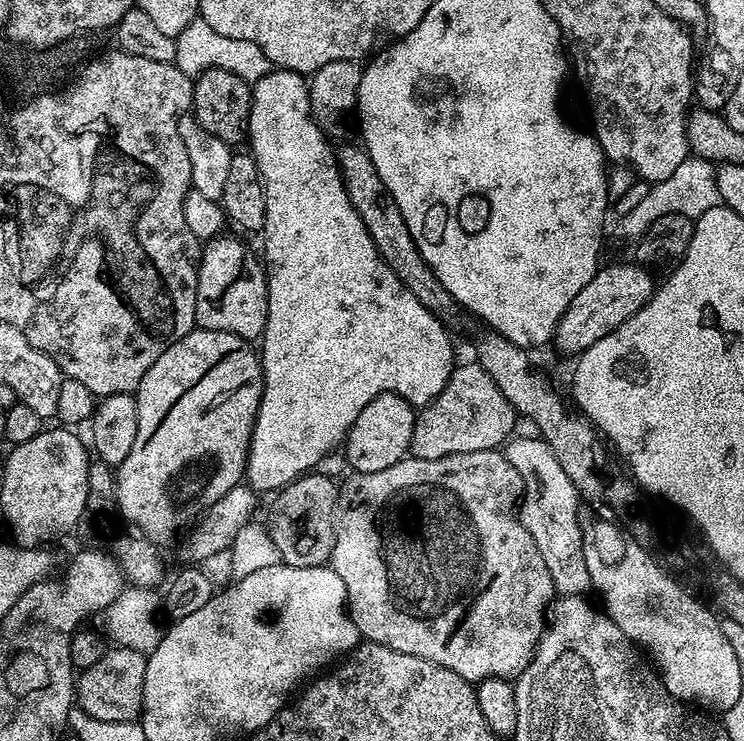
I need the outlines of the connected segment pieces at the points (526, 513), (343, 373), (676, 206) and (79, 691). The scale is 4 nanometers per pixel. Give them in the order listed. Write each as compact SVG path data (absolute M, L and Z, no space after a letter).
M518 437L507 441L504 453L523 478L524 492L518 505L520 521L534 539L538 552L554 580L557 593L585 595L592 588L592 583L586 565L585 550L582 549L582 499L572 480L558 463L552 448L542 438Z
M272 70L251 85L252 105L248 115L246 129L246 144L249 144L250 154L258 166L260 180L264 183L264 197L266 198L266 222L262 239L264 239L264 252L262 263L268 278L268 313L266 326L262 337L262 367L264 370L264 393L260 399L260 409L252 427L252 437L248 447L248 466L246 469L247 483L256 489L257 493L275 493L285 488L291 480L305 475L321 467L320 463L339 449L345 443L350 429L354 426L354 418L366 410L366 402L378 398L378 394L398 394L406 398L406 402L413 406L429 404L446 386L454 367L452 360L452 340L448 337L449 329L426 306L418 302L395 276L394 270L381 258L366 226L359 217L358 211L351 205L347 197L346 186L340 176L340 168L336 162L336 153L329 137L312 120L310 98L308 97L308 80L301 73Z
M689 155L670 174L670 178L662 178L651 185L652 188L620 221L616 224L616 236L620 240L635 242L646 234L646 230L658 218L666 214L682 214L697 217L706 214L706 210L721 207L718 182L716 181L717 165L700 156Z
M112 646L94 665L79 673L74 684L74 700L88 720L103 724L130 724L144 711L144 685L150 675L147 655L119 646Z

